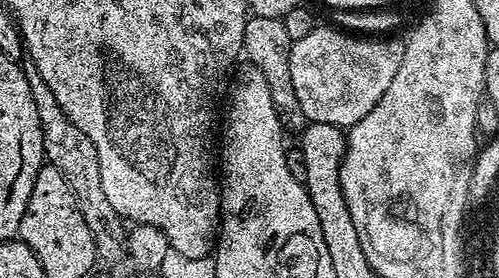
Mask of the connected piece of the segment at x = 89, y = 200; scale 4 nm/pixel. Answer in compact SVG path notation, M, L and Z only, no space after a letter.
M30 57L21 61L22 73L28 82L32 93L32 100L36 105L41 128L41 144L45 161L60 171L69 189L73 191L76 204L83 215L84 222L93 236L93 244L97 248L97 257L102 261L116 262L125 257L127 225L119 213L113 209L108 197L105 196L103 182L100 175L100 164L96 153L96 146L92 145L88 136L71 119L64 114L63 107L56 100L56 96L49 89L48 84L40 76L36 64Z

